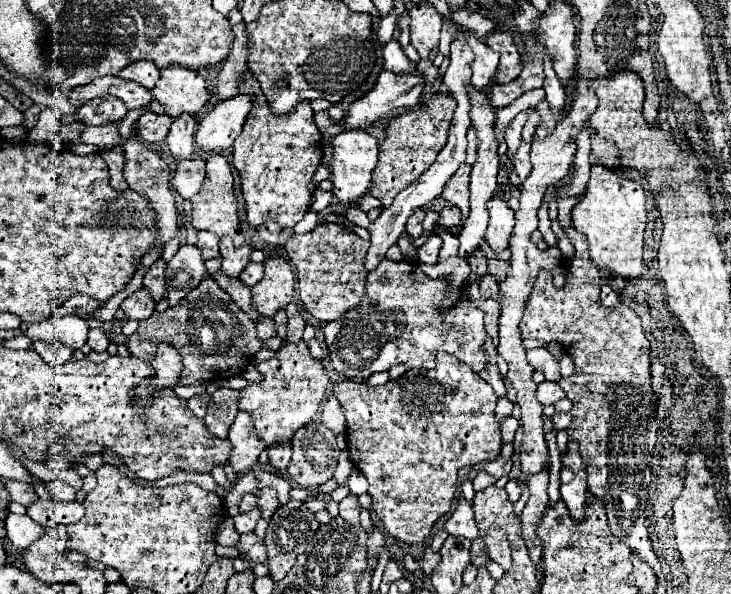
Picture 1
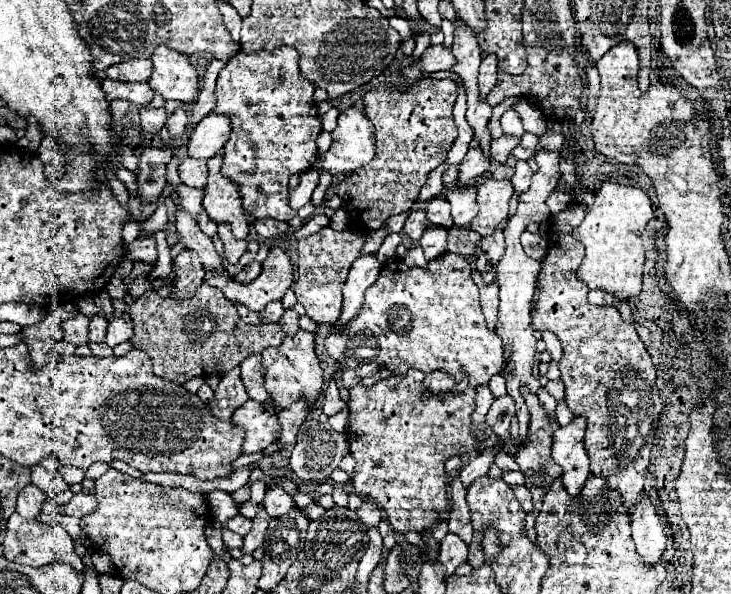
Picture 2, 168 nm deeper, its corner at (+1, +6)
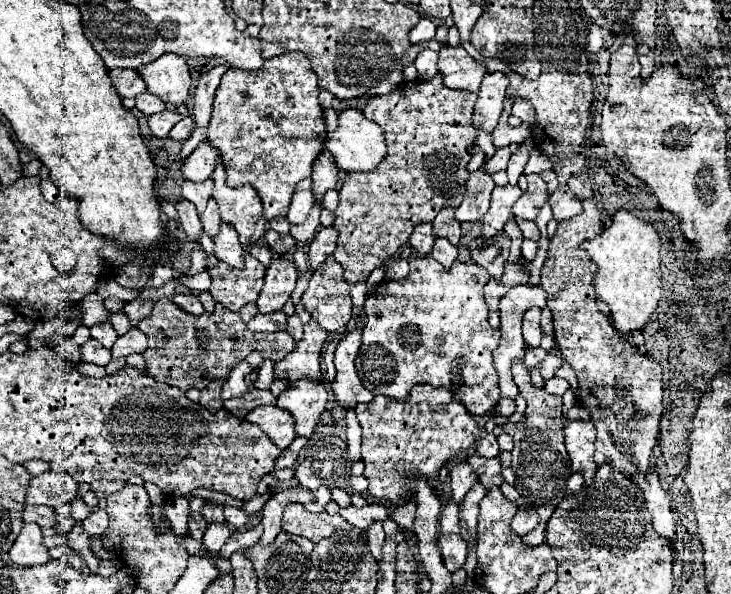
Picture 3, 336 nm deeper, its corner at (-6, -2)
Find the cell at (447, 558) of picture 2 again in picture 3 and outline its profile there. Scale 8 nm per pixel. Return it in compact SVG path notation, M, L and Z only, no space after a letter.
M441 534L437 538L437 546L441 550L443 564L445 568L449 568L449 572L463 568L467 560L467 544L459 534Z

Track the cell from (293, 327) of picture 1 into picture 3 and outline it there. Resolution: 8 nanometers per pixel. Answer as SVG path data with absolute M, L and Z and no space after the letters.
M293 314L293 316L287 318L287 332L295 338L295 342L301 340L301 336L303 336L303 324L301 324L301 320L299 320L297 314Z

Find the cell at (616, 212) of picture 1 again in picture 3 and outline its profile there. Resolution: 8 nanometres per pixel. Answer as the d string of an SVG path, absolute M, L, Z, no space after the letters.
M619 210L613 216L611 228L595 240L583 244L593 262L597 262L599 272L595 276L595 290L599 300L607 302L611 308L611 320L615 328L623 334L633 334L643 330L661 300L661 258L659 258L659 234L647 222L635 218L631 212Z

